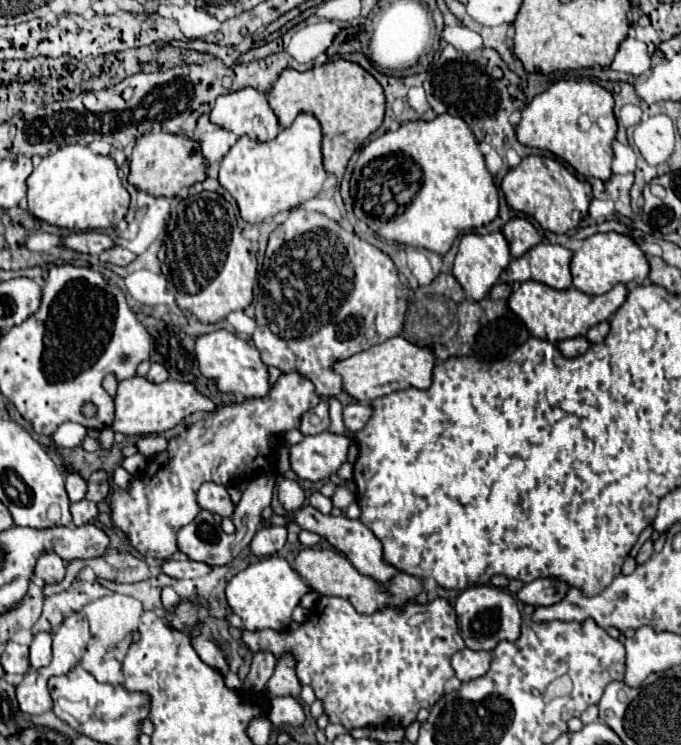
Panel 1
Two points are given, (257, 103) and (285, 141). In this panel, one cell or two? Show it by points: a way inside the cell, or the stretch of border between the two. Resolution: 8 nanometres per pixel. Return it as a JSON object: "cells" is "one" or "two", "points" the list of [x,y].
{"cells":"two","points":[[238,136],[248,135],[249,137],[256,139],[257,141],[265,142],[274,139],[279,134],[279,131],[281,131],[282,128]]}

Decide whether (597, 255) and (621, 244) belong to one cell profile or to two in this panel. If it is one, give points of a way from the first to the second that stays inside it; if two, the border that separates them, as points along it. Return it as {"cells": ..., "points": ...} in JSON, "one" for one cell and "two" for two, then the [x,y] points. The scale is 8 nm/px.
{"cells":"one","points":[[609,251]]}

